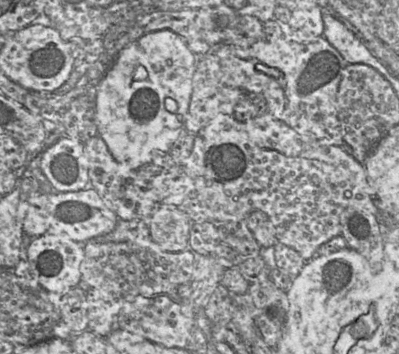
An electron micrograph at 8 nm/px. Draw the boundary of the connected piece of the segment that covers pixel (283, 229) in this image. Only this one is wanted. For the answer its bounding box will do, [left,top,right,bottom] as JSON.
[144,20,381,261]

